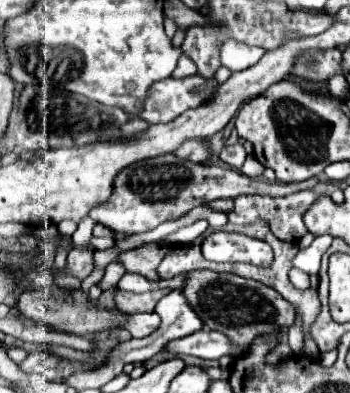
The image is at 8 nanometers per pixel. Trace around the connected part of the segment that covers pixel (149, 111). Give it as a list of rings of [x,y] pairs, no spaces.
[[[200,75],[174,79],[168,77],[164,81],[154,83],[150,89],[150,99],[144,103],[144,111],[140,113],[142,119],[148,123],[170,123],[178,115],[188,109],[198,109],[210,103],[220,87],[220,81],[206,79]]]

